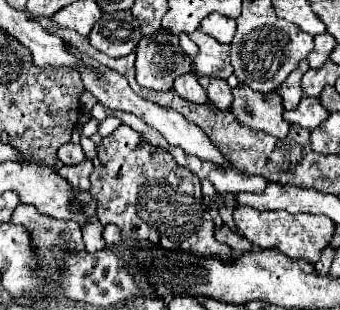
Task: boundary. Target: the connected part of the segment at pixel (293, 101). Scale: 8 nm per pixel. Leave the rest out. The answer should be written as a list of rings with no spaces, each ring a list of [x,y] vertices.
[[[301,60],[299,66],[285,78],[285,82],[279,86],[279,92],[281,92],[281,98],[283,98],[283,106],[285,110],[293,110],[297,108],[303,92],[301,92],[301,76],[309,70],[309,64],[307,60]]]

